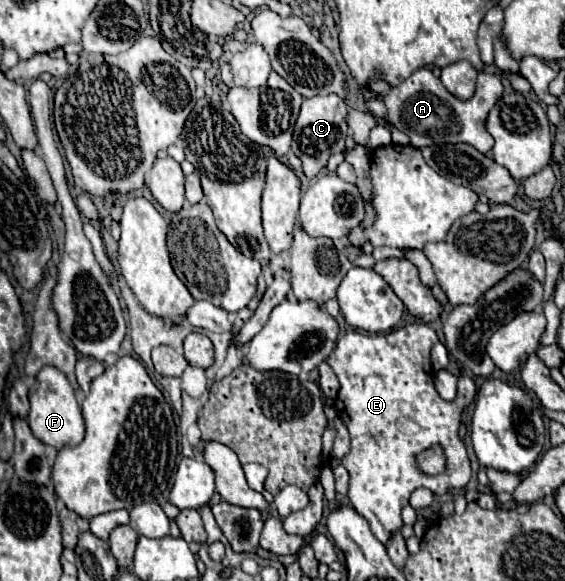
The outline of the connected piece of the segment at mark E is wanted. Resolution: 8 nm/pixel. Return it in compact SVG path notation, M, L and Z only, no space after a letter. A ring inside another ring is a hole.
M407 324L389 334L361 334L353 330L339 338L335 352L327 360L341 384L335 400L335 410L337 410L337 416L347 424L347 430L351 436L351 450L341 460L341 464L347 468L351 476L347 496L353 508L365 516L365 520L371 526L371 532L381 544L387 544L393 532L403 528L401 510L403 506L409 504L409 496L415 488L431 486L433 494L443 496L449 488L465 488L471 478L471 466L465 452L465 444L461 442L457 432L461 426L461 412L465 406L469 406L477 388L469 376L461 376L457 398L453 402L445 402L439 398L433 386L433 370L429 360L429 352L435 342L437 342L435 330L425 324ZM437 444L443 446L443 454L447 458L445 472L437 476L427 476L417 468L417 454Z

